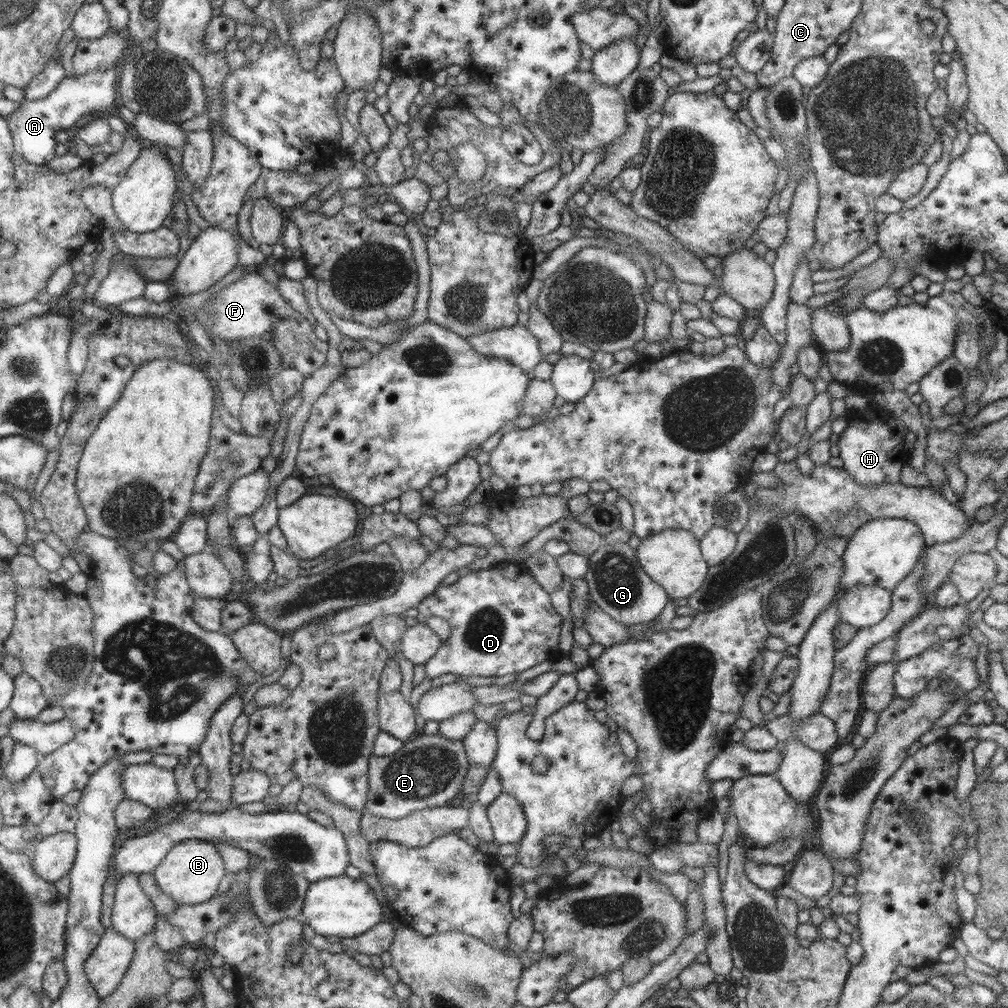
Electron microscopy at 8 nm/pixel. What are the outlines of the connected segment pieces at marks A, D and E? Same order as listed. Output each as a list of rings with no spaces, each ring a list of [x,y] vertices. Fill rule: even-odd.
[[[115,62],[105,72],[85,72],[81,76],[63,77],[63,80],[43,99],[23,101],[19,107],[6,116],[7,126],[12,137],[15,153],[21,154],[23,160],[34,165],[45,165],[54,157],[57,142],[55,134],[64,131],[79,116],[89,112],[112,113],[115,110],[115,92],[118,89],[118,77],[121,74],[121,62]]]
[[[505,563],[501,568],[491,566],[489,569],[473,570],[465,576],[459,576],[452,584],[440,584],[419,602],[416,609],[426,618],[433,616],[447,621],[450,627],[449,637],[423,664],[426,678],[449,673],[492,677],[519,674],[540,662],[563,657],[557,647],[562,618],[553,609],[549,594],[537,584],[529,571],[514,570],[510,563]]]
[[[415,734],[400,750],[384,757],[371,755],[367,769],[367,798],[362,814],[397,820],[411,812],[431,806],[443,806],[461,789],[469,759],[461,739],[447,739],[435,734]]]

